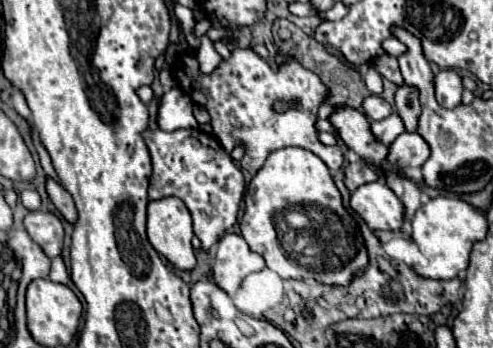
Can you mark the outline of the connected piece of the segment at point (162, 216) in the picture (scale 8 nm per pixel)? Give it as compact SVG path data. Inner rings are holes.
M161 197L149 203L147 207L147 235L151 245L175 267L181 271L189 271L195 267L195 255L191 247L191 237L193 237L193 219L187 209L187 205L179 197Z

